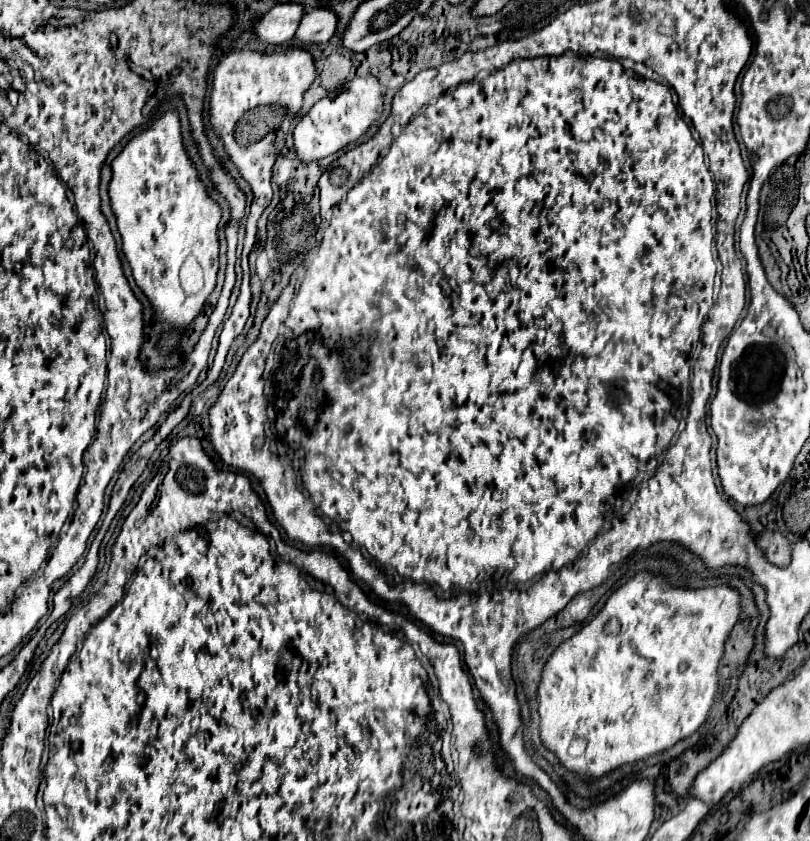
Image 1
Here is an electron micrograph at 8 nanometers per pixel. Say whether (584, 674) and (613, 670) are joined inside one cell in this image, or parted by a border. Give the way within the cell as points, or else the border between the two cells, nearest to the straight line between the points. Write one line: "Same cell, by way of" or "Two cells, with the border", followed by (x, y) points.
Same cell, by way of (585, 675)

